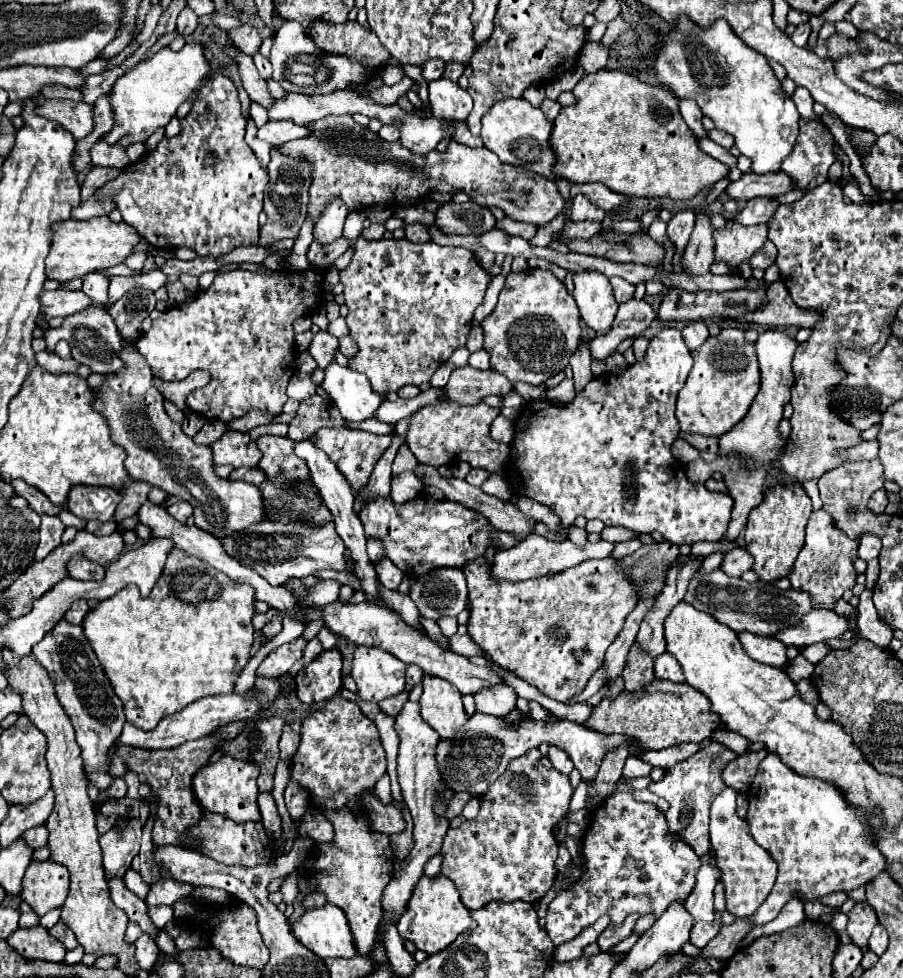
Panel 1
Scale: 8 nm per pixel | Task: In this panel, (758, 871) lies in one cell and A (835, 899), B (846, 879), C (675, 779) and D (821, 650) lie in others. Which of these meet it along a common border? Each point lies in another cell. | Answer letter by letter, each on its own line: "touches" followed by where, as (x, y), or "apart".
A: apart
B: touches (770, 856)
C: touches (709, 816)
D: apart

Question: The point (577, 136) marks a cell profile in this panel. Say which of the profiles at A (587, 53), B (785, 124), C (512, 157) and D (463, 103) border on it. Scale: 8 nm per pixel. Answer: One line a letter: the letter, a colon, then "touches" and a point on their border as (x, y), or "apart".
A: touches (594, 72)
B: touches (673, 92)
C: touches (555, 158)
D: apart

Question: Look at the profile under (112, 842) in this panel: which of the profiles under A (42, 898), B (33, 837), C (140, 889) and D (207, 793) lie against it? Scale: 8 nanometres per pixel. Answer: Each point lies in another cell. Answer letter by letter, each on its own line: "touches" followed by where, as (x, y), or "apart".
A: apart
B: apart
C: touches (125, 871)
D: apart

